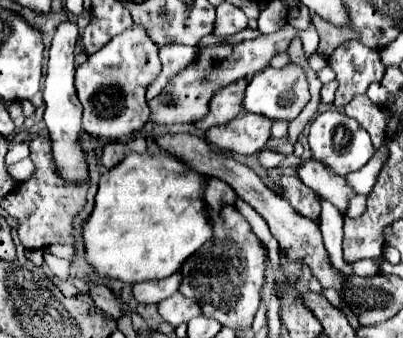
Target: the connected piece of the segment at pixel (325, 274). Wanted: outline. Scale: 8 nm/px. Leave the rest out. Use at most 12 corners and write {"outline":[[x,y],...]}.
{"outline":[[186,133],[154,143],[228,183],[280,247],[342,295],[318,225],[296,215],[252,169]]}

